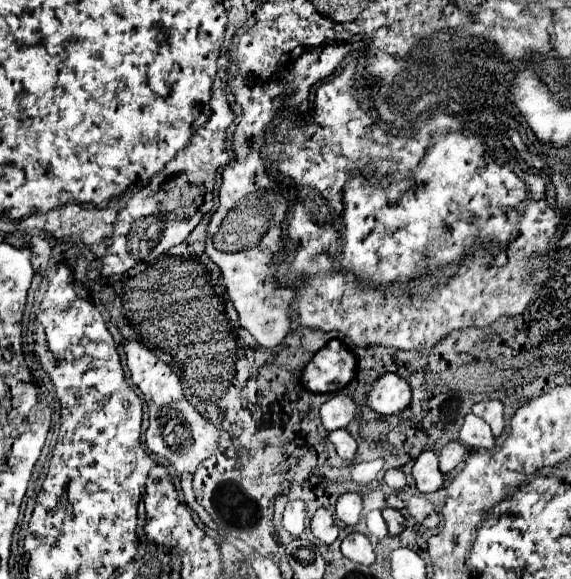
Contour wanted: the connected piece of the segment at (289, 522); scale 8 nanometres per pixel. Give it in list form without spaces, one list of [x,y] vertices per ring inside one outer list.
[[[292,500],[292,502],[286,504],[282,524],[292,536],[300,536],[302,534],[304,518],[306,518],[306,504],[302,500]]]

